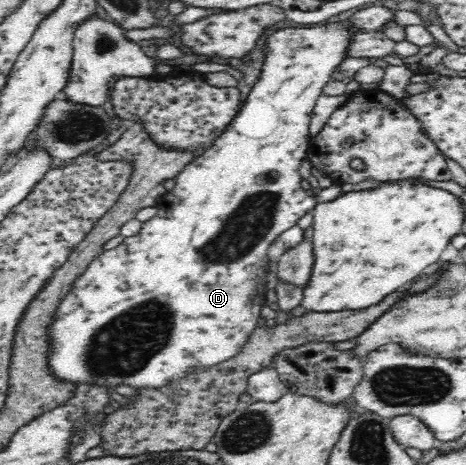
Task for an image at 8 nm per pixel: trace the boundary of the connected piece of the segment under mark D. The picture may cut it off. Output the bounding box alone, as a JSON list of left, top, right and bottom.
[49,19,361,388]

